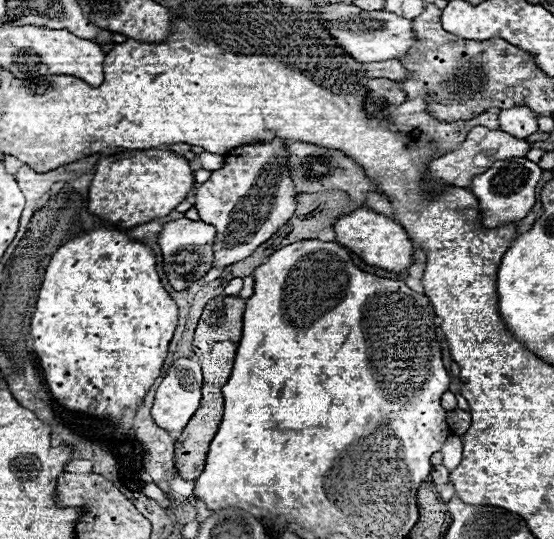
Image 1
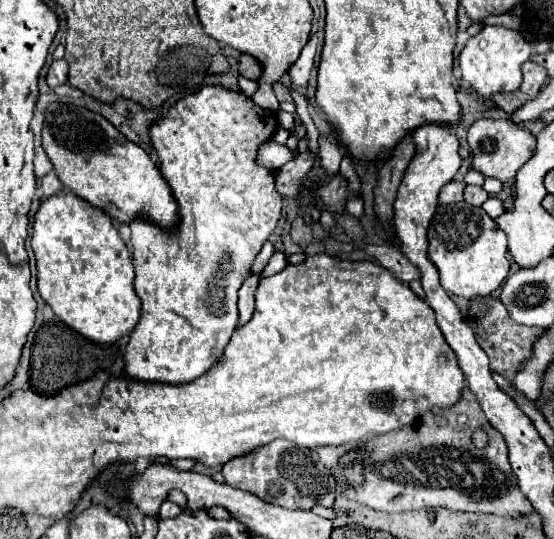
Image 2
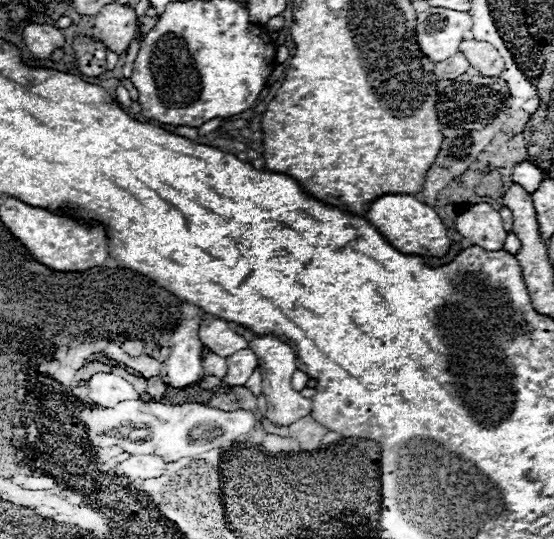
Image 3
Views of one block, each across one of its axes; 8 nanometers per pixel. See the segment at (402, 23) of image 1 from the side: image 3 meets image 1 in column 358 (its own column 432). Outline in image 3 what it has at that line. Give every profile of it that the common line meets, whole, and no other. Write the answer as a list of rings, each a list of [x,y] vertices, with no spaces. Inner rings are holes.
[[[428,8],[420,12],[416,18],[416,40],[420,52],[432,62],[450,58],[458,52],[458,44],[464,40],[464,32],[470,24],[470,16],[458,10]]]

